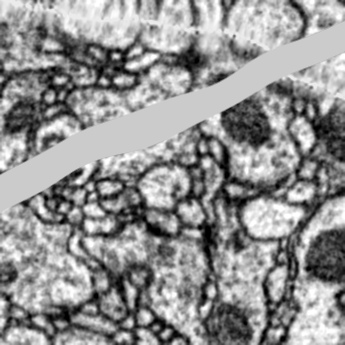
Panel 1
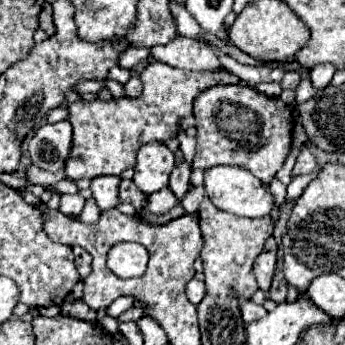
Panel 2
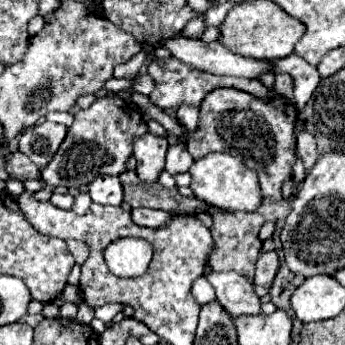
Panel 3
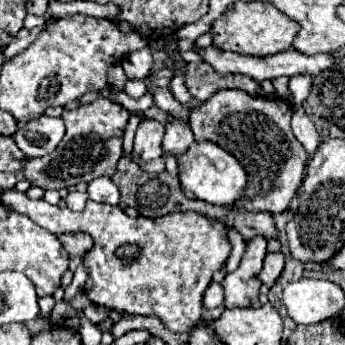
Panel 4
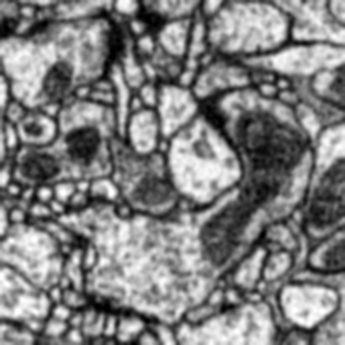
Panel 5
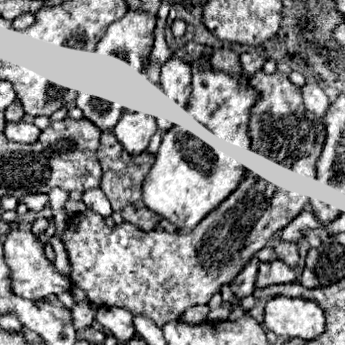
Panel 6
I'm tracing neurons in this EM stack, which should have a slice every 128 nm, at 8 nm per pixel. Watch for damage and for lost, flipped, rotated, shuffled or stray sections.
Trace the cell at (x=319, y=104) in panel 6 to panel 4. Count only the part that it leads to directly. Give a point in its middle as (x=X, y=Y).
(x=306, y=132)

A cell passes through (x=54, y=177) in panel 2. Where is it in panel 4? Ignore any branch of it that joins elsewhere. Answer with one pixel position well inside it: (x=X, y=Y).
(x=0, y=152)

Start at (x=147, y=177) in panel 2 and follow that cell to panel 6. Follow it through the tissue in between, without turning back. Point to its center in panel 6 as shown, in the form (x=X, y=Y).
(x=135, y=129)

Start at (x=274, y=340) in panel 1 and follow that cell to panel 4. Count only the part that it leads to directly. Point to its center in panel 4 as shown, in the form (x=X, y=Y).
(x=241, y=288)

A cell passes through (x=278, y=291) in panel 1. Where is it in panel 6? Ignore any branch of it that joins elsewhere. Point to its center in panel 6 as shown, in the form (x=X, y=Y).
(x=270, y=274)

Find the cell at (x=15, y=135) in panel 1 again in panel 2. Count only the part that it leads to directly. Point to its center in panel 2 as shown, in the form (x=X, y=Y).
(x=24, y=95)

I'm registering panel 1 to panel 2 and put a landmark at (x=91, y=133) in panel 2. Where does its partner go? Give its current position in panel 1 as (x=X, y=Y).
(x=89, y=117)

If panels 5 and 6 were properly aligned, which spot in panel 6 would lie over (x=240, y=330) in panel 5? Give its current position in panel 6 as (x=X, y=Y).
(x=234, y=344)

